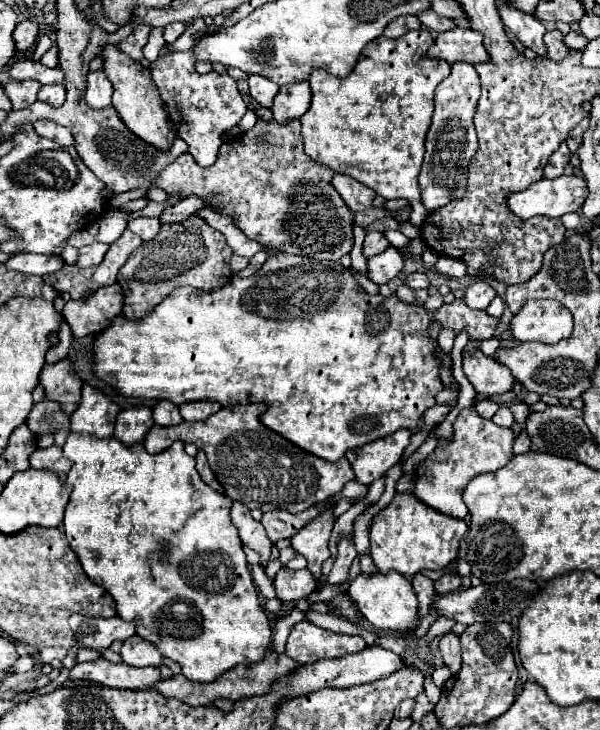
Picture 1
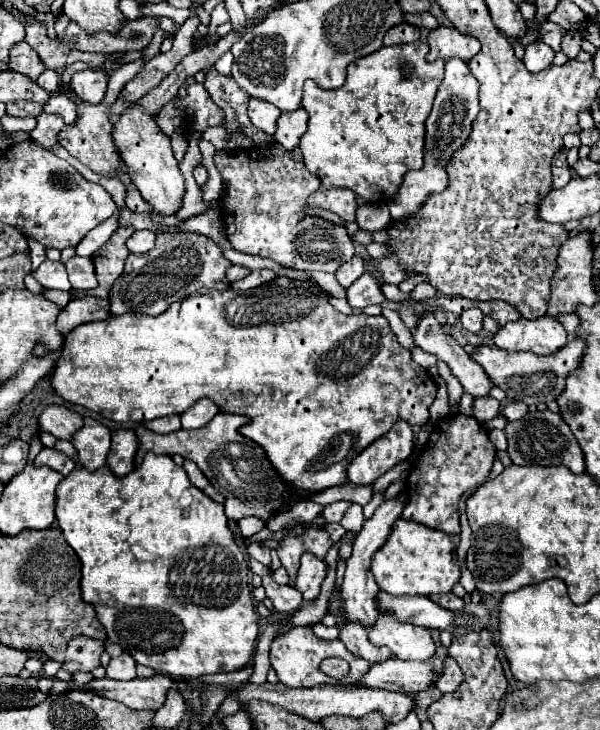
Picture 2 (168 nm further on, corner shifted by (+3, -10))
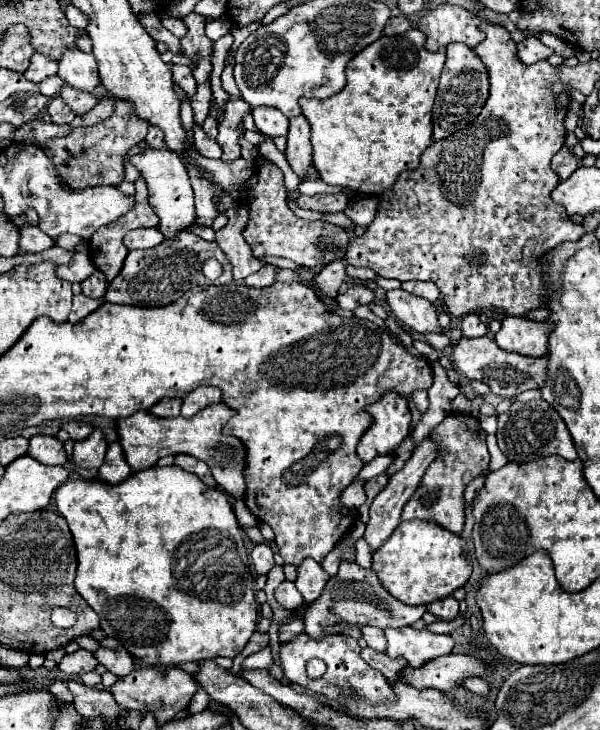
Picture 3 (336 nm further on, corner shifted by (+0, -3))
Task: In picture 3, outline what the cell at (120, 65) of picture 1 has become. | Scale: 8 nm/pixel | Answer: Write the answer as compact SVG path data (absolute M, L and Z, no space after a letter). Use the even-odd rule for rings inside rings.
M145 143L143 151L135 157L131 157L129 161L139 169L141 177L147 183L149 189L149 205L153 207L153 211L159 217L159 229L165 237L173 237L177 231L187 229L193 221L195 221L195 205L193 205L193 189L189 183L189 175L187 169L183 165L183 159L169 149L155 149L155 147L147 147Z

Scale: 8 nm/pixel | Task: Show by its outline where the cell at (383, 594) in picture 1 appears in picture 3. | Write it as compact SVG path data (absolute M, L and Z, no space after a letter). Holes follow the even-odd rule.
M413 627L401 629L385 629L387 637L387 655L397 657L403 655L413 667L421 667L425 661L435 659L439 655L447 655L453 649L451 635L437 635L427 629L417 631Z

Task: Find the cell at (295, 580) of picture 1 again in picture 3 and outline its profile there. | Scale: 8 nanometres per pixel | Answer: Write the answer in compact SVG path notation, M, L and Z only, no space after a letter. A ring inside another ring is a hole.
M283 581L277 589L275 589L275 599L285 607L285 609L297 609L303 605L303 595L297 591L295 583L291 581Z

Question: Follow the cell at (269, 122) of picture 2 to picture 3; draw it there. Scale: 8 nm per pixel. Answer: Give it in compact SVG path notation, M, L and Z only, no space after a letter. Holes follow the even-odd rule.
M255 107L255 109L251 109L251 115L261 133L265 133L269 137L287 135L289 119L285 115L281 115L281 111L277 111L275 107Z

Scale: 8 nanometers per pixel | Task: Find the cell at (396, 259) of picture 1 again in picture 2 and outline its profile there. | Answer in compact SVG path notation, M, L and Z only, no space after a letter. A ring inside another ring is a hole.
M366 272L346 290L346 300L352 308L366 308L368 304L382 304L386 298L380 290L380 282Z

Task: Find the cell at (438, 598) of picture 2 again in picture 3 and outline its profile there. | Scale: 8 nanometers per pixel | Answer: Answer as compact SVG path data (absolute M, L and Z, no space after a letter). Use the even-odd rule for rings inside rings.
M449 595L445 599L439 599L437 603L431 603L429 611L441 619L455 619L455 615L459 613L459 601L453 595Z

